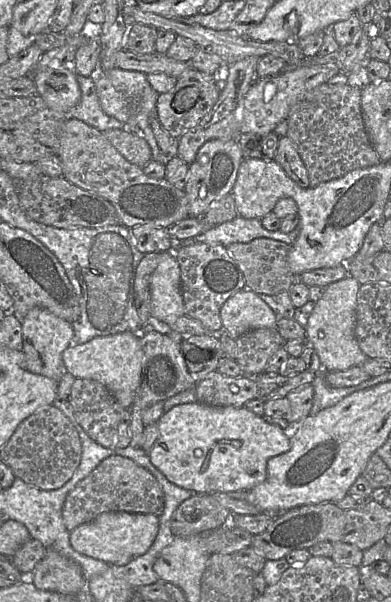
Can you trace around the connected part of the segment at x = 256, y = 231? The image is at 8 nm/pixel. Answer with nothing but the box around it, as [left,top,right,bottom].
[172,216,300,252]

